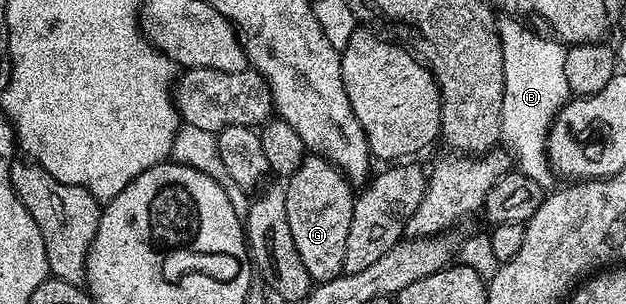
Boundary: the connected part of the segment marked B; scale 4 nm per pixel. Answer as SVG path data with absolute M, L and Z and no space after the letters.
M509 16L499 26L505 73L501 142L504 149L511 155L516 169L524 177L535 180L536 184L544 188L549 188L555 181L547 149L549 129L554 116L571 98L565 71L566 47L552 37L540 38L539 35L532 34L521 22L524 21Z

